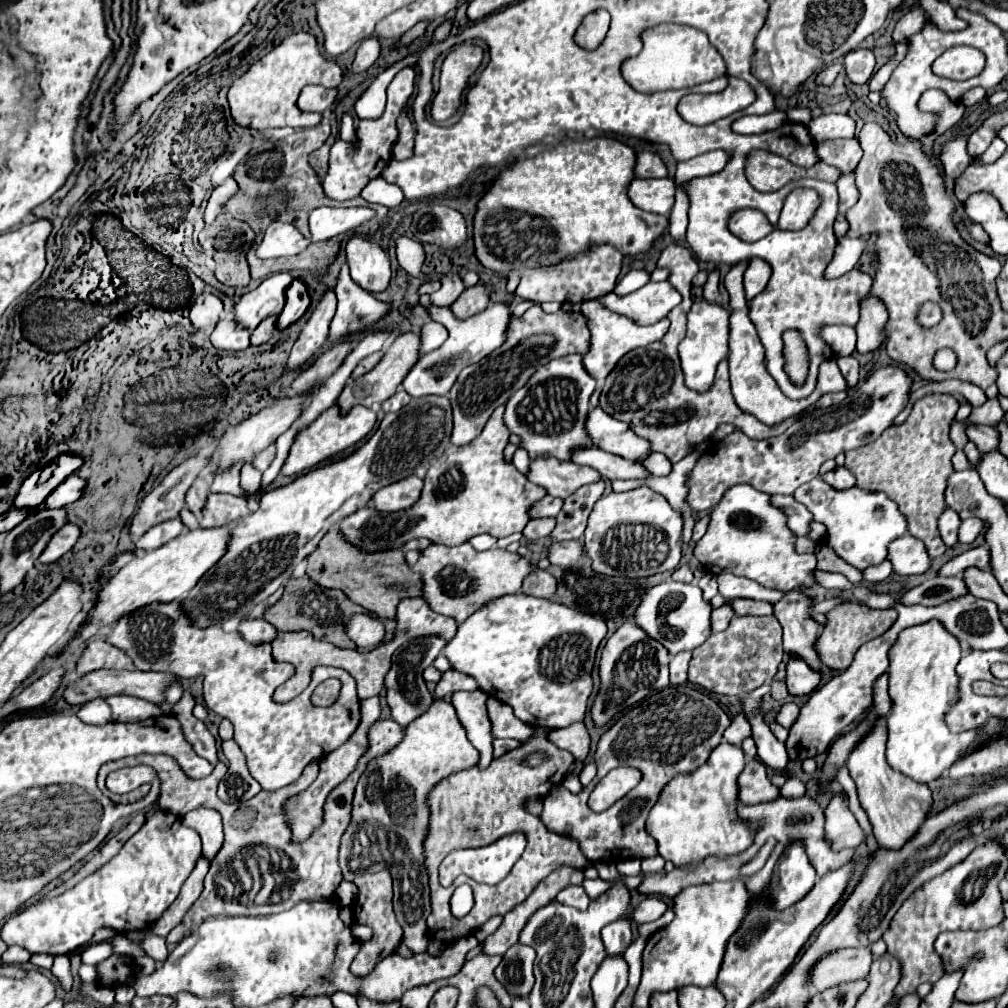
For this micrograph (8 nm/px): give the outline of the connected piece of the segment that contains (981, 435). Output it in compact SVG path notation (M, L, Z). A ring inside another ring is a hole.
M968 425L966 427L966 435L972 443L976 443L980 453L988 453L998 449L998 435L994 427L988 425Z

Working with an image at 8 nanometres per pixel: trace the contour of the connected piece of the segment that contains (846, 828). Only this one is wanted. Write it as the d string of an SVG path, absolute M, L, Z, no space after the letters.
M836 795L830 801L830 805L824 809L824 815L826 815L826 825L824 825L826 835L832 841L834 849L840 849L840 847L856 849L864 841L864 833L858 821L854 819L846 801L840 795Z

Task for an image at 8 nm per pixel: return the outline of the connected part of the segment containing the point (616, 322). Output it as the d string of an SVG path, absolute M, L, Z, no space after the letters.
M586 301L580 311L588 317L588 327L590 327L590 333L592 333L590 351L588 351L588 355L584 355L584 367L588 367L588 373L600 383L608 377L608 373L616 367L616 363L626 353L630 353L632 349L638 349L638 347L646 347L654 341L660 341L668 333L668 325L670 325L668 319L662 319L660 323L656 323L652 327L634 325L628 317L606 309L600 301Z

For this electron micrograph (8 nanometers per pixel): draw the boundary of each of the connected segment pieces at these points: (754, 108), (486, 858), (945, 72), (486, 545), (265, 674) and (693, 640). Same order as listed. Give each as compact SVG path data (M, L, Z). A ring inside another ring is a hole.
M758 91L756 101L750 107L746 107L746 115L764 115L770 111L774 111L774 97L768 91Z
M516 832L504 835L496 843L480 847L480 849L458 849L458 851L452 851L450 855L446 855L446 859L440 865L440 885L448 887L460 873L468 875L470 879L474 879L478 883L496 885L508 875L508 871L512 869L512 865L521 857L526 845L527 841L524 833Z
M955 46L938 59L938 73L952 81L966 81L984 69L984 53L973 47Z
M478 535L474 539L470 539L470 545L474 549L490 549L496 545L496 537L490 537L490 535Z
M158 601L122 615L106 635L106 641L122 649L140 671L172 673L180 679L202 675L206 707L232 721L233 739L246 755L252 777L266 791L276 791L296 781L310 761L340 747L360 723L356 681L344 669L316 667L306 693L280 705L272 695L278 685L294 675L294 665L274 661L268 643L248 643L238 631L224 631L220 625L210 625L206 629L194 627L192 619L182 609L182 601ZM330 677L342 683L336 705L326 709L314 707L310 703L312 691L320 681Z
M662 581L646 591L644 599L634 611L634 623L644 629L650 639L662 643L674 657L680 651L694 651L710 637L710 611L712 607L702 599L698 585Z

